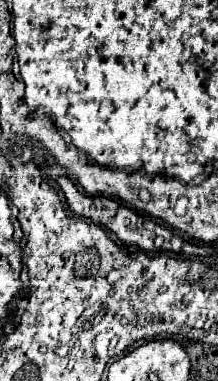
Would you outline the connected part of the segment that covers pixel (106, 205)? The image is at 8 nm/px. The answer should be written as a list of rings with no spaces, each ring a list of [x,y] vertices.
[[[59,177],[59,185],[65,193],[65,199],[67,199],[67,205],[69,209],[79,215],[79,217],[85,217],[85,219],[91,219],[93,223],[103,223],[107,225],[107,229],[111,229],[123,243],[127,245],[135,245],[143,251],[181,251],[181,245],[183,245],[183,239],[179,235],[175,235],[173,231],[169,231],[169,227],[165,229],[161,223],[155,223],[155,221],[149,221],[145,219],[143,215],[131,211],[129,207],[125,205],[117,205],[115,199],[109,199],[109,197],[91,197],[91,195],[83,195],[79,193],[79,189],[71,183],[69,177]]]

